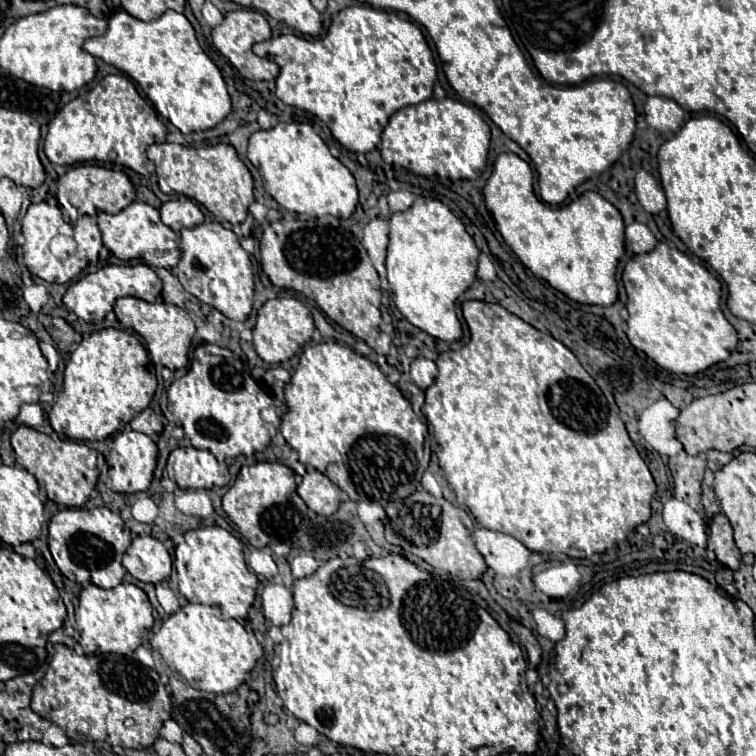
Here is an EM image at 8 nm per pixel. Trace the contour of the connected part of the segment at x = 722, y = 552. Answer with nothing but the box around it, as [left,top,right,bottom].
[709,513,743,571]

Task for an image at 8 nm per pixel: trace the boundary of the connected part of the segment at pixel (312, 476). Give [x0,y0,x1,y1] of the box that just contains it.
[297,467,343,515]

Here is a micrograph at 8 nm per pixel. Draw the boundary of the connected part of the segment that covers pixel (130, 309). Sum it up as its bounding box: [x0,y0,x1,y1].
[113,297,195,371]

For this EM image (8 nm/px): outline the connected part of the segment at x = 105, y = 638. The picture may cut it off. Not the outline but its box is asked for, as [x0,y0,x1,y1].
[75,583,153,655]

